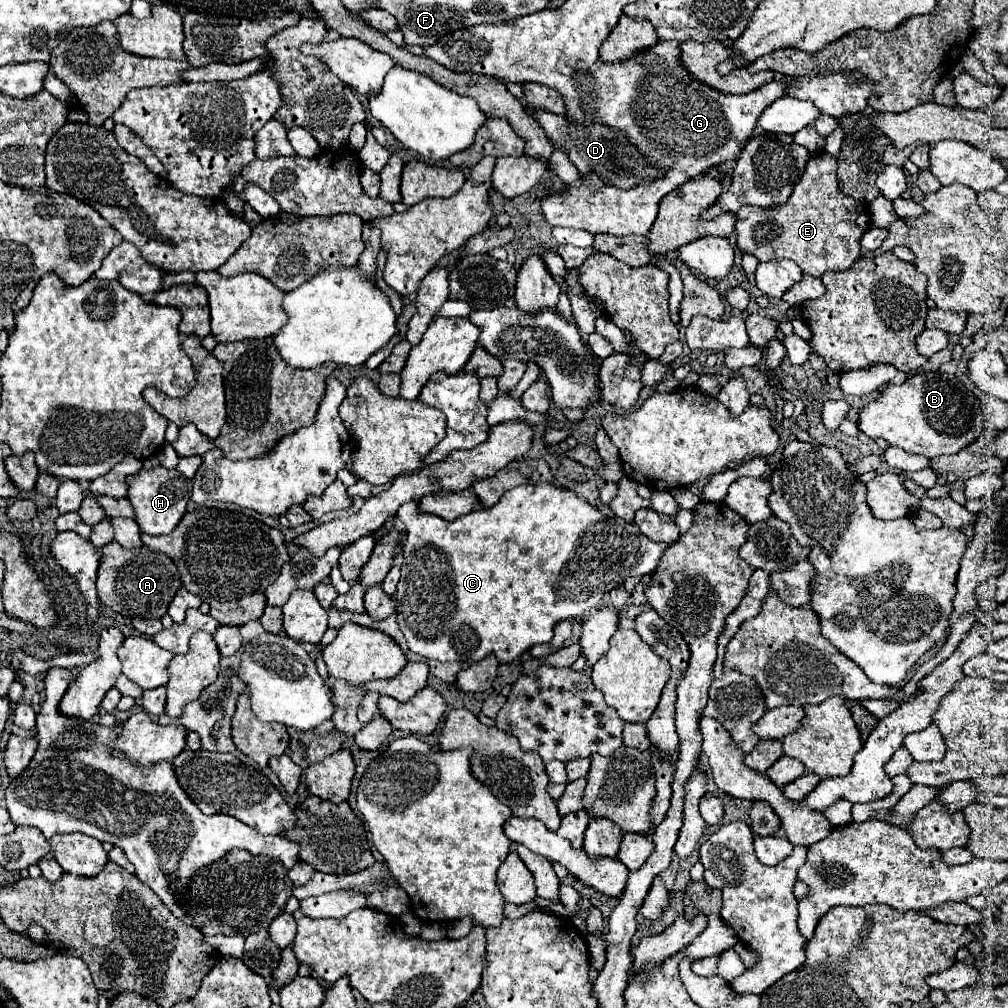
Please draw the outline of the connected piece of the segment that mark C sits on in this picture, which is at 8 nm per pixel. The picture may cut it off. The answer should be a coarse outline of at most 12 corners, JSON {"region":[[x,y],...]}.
{"region":[[553,483],[401,505],[413,653],[501,663],[667,545]]}

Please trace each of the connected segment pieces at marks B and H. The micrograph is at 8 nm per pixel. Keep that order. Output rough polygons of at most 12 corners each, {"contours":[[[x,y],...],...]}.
{"contours":[[[955,375],[885,385],[857,425],[933,459],[987,427]],[[177,469],[129,475],[127,499],[149,535],[187,511],[193,481]]]}

